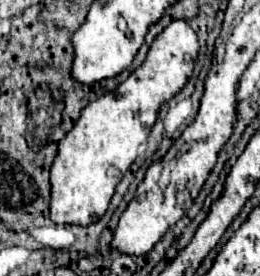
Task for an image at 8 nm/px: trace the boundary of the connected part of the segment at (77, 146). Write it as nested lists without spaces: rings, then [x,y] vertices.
[[[184,20],[170,22],[152,42],[146,62],[114,92],[82,110],[76,126],[60,140],[58,156],[50,168],[50,220],[54,224],[90,226],[106,214],[118,184],[138,156],[138,144],[150,136],[160,106],[172,100],[194,74],[198,50],[196,32]]]

